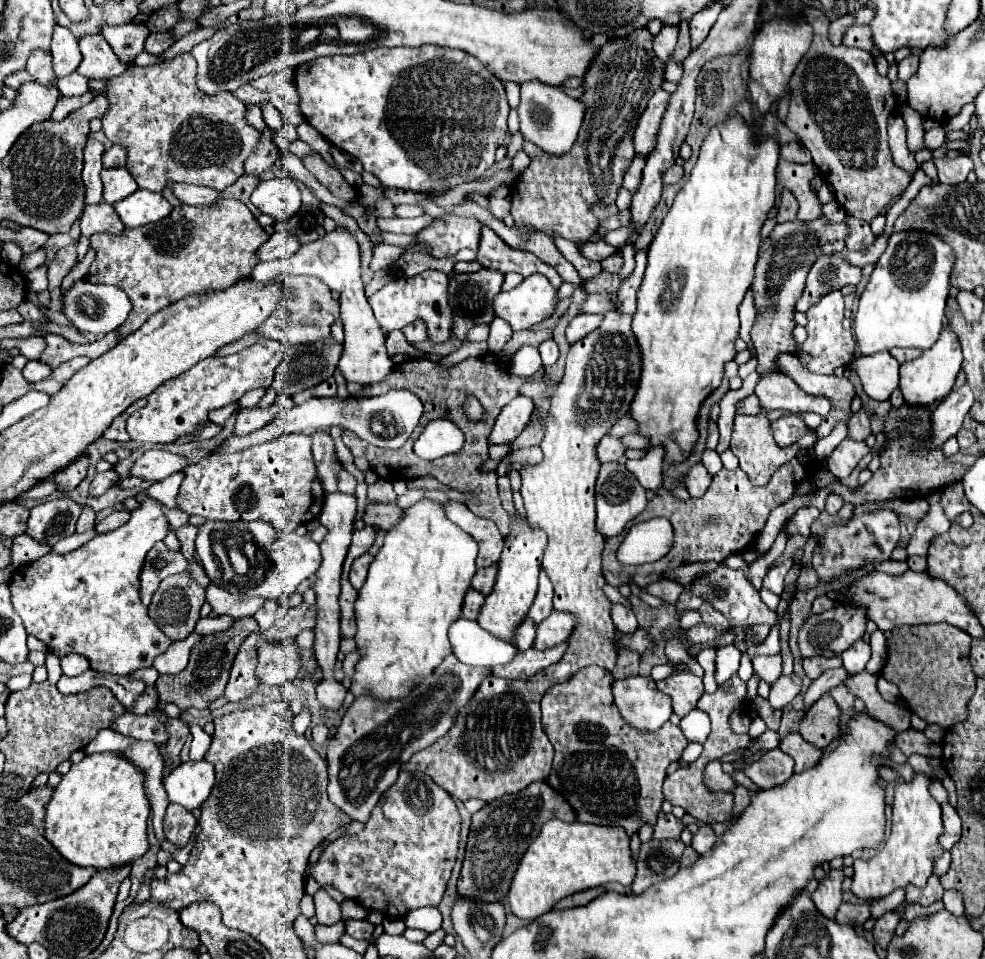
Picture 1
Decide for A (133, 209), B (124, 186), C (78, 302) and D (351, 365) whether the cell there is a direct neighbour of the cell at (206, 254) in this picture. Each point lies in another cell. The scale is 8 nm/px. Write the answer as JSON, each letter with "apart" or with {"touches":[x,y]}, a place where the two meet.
{"A":{"touches":[151,223]},"B":"apart","C":{"touches":[122,291]},"D":{"touches":[252,268]}}

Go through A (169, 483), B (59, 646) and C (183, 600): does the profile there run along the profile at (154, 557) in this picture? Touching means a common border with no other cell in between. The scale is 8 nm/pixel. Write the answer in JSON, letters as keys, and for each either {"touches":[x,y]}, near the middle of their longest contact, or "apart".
{"A":"apart","B":{"touches":[141,571]},"C":{"touches":[173,575]}}

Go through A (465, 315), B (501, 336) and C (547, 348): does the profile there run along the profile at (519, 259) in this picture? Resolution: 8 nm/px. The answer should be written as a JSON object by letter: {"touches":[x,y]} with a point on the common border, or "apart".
{"A":{"touches":[495,269]},"B":"apart","C":"apart"}

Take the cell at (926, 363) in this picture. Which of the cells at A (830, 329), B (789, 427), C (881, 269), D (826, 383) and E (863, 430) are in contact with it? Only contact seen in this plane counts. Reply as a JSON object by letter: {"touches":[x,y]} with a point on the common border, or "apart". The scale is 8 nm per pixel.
{"A":"apart","B":"apart","C":{"touches":[936,340]},"D":"apart","E":"apart"}

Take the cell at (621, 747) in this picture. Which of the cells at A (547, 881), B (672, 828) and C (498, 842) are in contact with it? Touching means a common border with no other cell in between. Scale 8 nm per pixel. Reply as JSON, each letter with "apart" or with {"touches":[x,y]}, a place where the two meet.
{"A":{"touches":[605,825]},"B":{"touches":[655,817]},"C":{"touches":[564,797]}}

